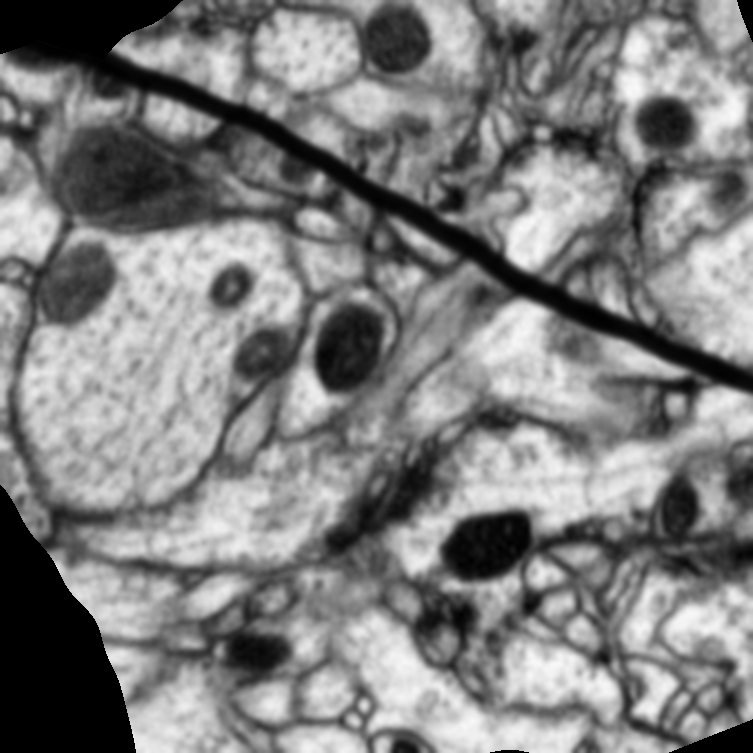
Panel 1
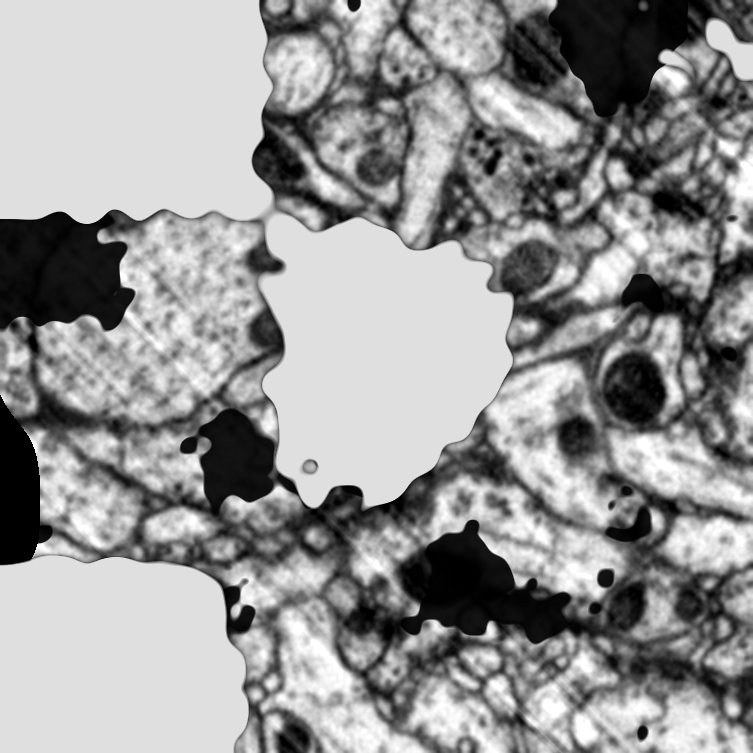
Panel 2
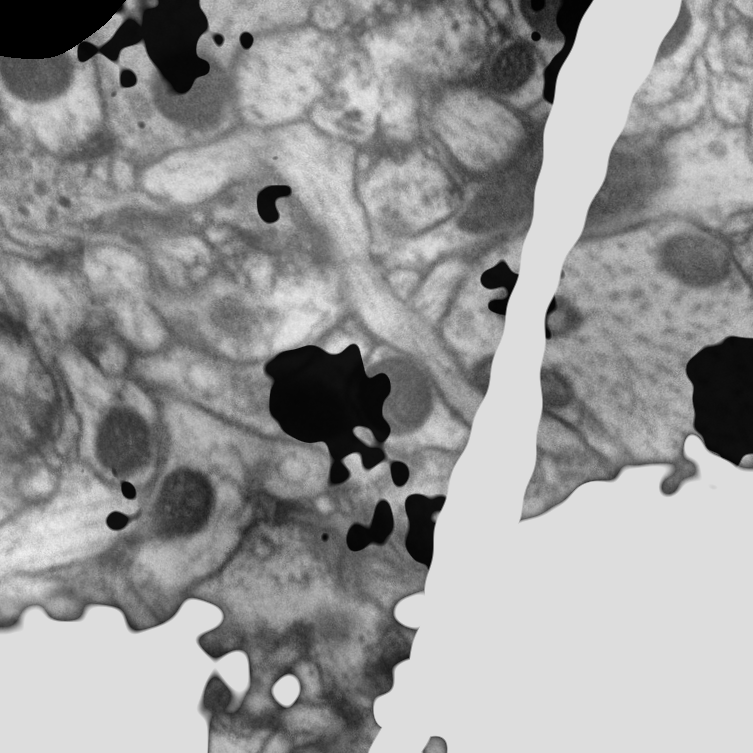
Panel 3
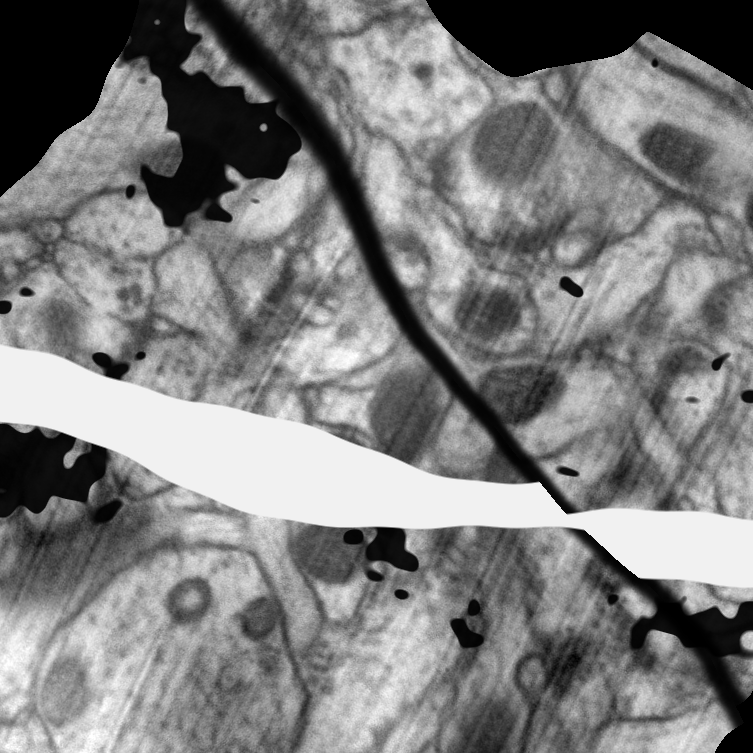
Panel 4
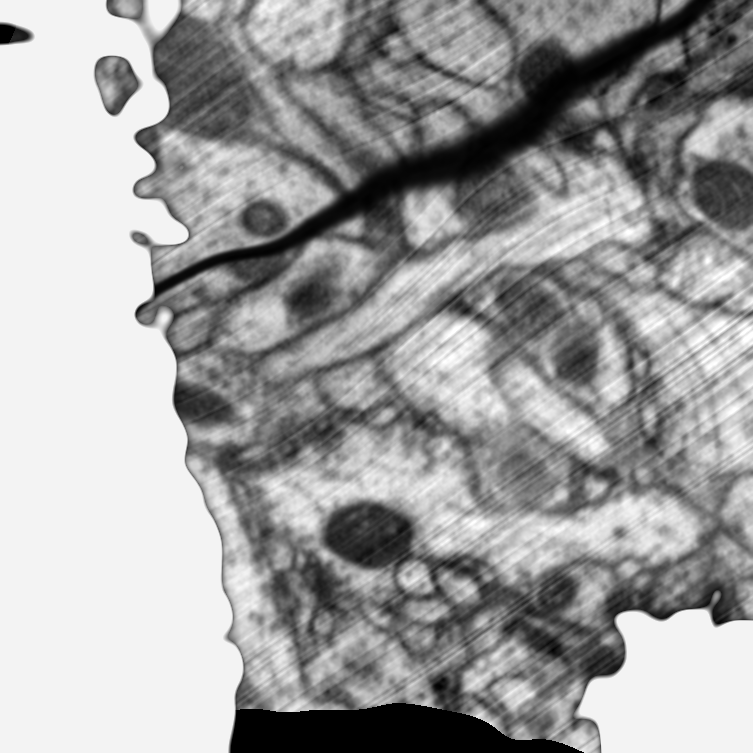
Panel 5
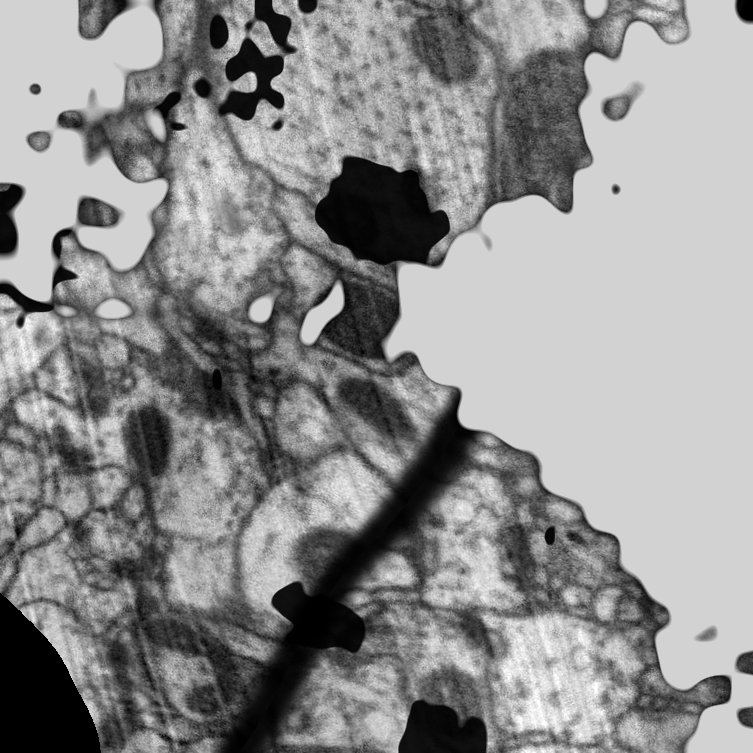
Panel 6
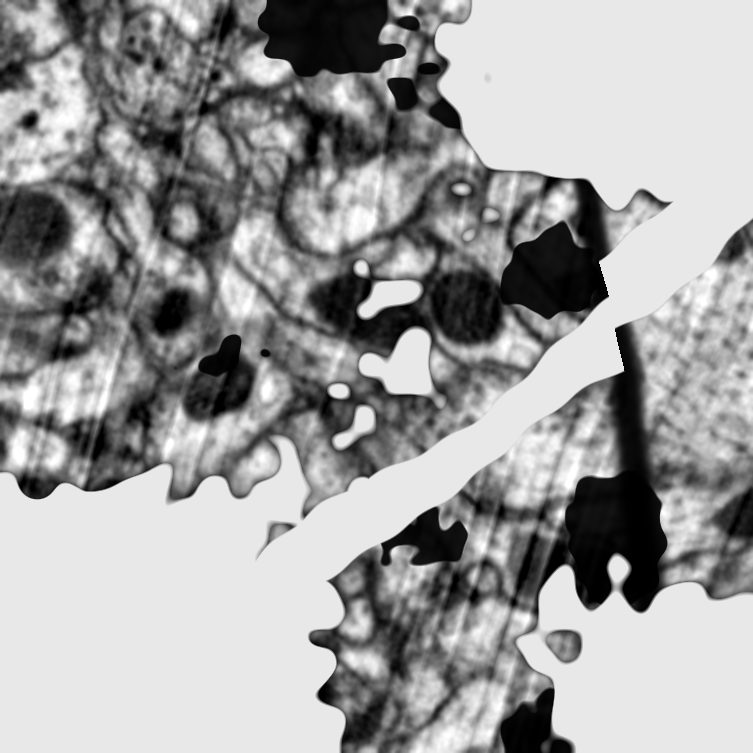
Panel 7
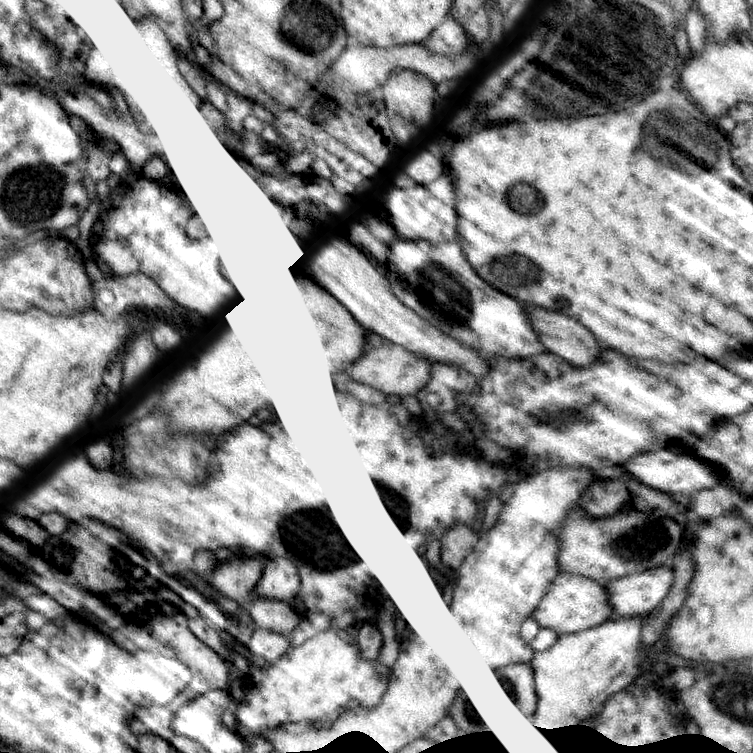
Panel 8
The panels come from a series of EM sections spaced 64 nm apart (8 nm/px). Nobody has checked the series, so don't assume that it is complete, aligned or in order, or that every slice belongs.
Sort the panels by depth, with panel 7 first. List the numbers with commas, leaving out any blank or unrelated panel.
7, 4, 3, 6, 2, 1, 8, 5

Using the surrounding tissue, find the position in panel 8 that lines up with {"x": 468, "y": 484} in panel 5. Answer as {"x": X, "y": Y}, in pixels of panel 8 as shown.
{"x": 227, "y": 470}

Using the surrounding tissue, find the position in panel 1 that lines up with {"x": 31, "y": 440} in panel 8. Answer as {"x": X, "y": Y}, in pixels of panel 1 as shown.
{"x": 746, "y": 356}

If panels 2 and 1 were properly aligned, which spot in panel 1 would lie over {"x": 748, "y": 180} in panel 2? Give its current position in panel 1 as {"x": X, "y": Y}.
{"x": 634, "y": 92}

